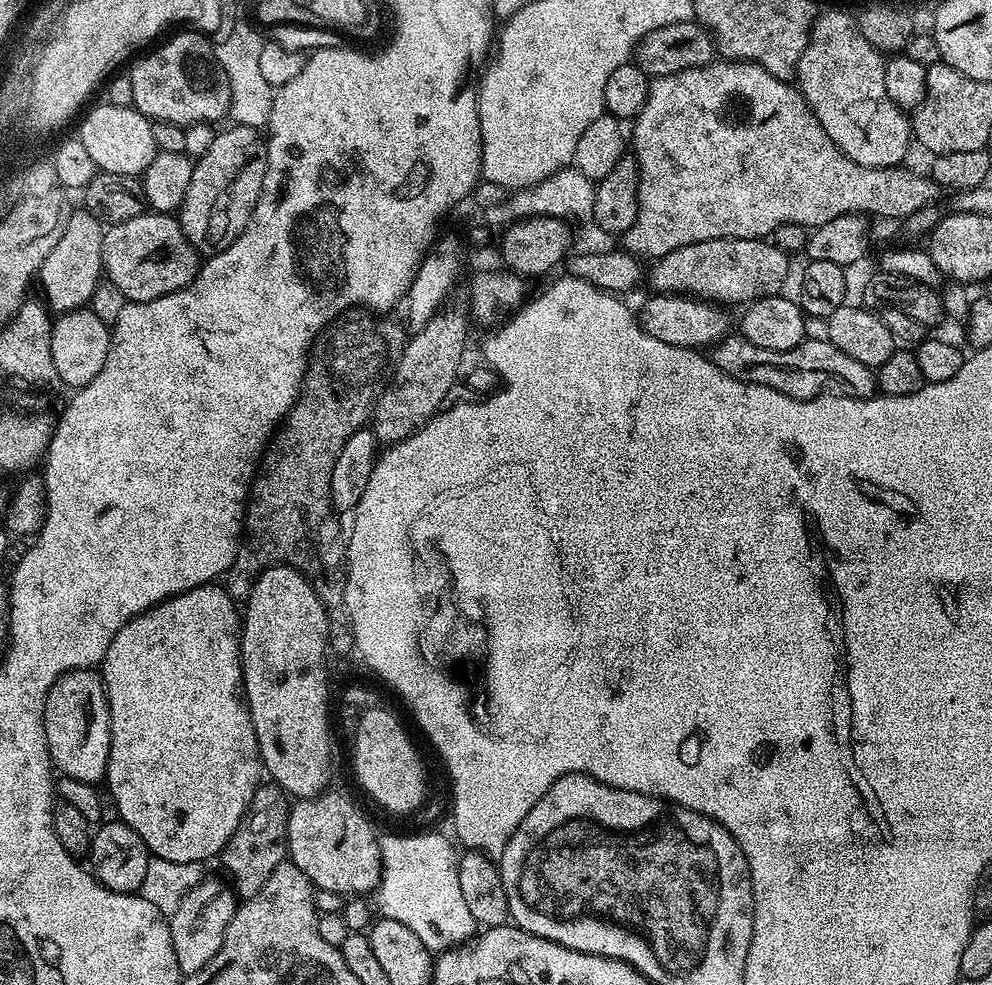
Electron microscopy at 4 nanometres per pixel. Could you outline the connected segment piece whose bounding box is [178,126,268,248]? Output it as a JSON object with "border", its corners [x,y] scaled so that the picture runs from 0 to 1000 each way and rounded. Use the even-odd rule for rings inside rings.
{"border":[[[230,128],[227,134],[219,133],[212,152],[208,152],[208,156],[204,156],[197,163],[198,172],[194,178],[192,193],[188,193],[188,201],[179,212],[181,228],[194,249],[200,251],[200,244],[208,234],[210,217],[218,199],[222,197],[222,209],[230,209],[232,205],[236,209],[236,193],[244,183],[244,177],[254,164],[268,164],[262,162],[264,158],[270,158],[270,148],[267,139],[259,131]]]}

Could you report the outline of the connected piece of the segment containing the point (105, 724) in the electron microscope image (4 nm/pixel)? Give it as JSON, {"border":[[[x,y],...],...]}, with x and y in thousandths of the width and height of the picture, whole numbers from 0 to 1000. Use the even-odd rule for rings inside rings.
{"border":[[[79,678],[69,682],[48,699],[44,718],[44,740],[48,764],[60,788],[79,790],[79,794],[100,797],[109,786],[111,770],[111,725],[109,705],[102,683]]]}

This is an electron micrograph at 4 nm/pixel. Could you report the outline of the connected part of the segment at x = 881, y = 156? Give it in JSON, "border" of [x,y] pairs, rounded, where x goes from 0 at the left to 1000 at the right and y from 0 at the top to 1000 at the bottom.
{"border":[[[835,12],[824,15],[823,23],[819,26],[819,36],[815,38],[815,46],[808,55],[808,59],[802,68],[801,80],[804,82],[806,94],[810,97],[810,103],[817,108],[817,112],[825,120],[825,124],[829,124],[829,132],[833,132],[833,136],[837,136],[839,143],[844,146],[849,153],[854,156],[861,164],[865,164],[869,169],[881,169],[882,171],[902,171],[912,165],[911,157],[915,154],[915,145],[920,145],[919,128],[916,119],[912,117],[904,106],[900,106],[899,102],[893,95],[893,83],[891,82],[891,66],[892,58],[881,47],[877,47],[877,43],[873,43],[873,39],[869,39],[867,26],[862,15],[854,16],[851,12]]]}

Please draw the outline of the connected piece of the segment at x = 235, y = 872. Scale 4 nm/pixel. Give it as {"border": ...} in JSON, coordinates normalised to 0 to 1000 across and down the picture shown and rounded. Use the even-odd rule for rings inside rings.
{"border":[[[266,794],[258,800],[244,835],[236,843],[220,870],[221,876],[226,876],[226,881],[230,884],[229,892],[239,911],[249,912],[260,908],[268,891],[272,891],[276,879],[284,876],[284,858],[290,852],[291,819],[289,805],[281,797]]]}

